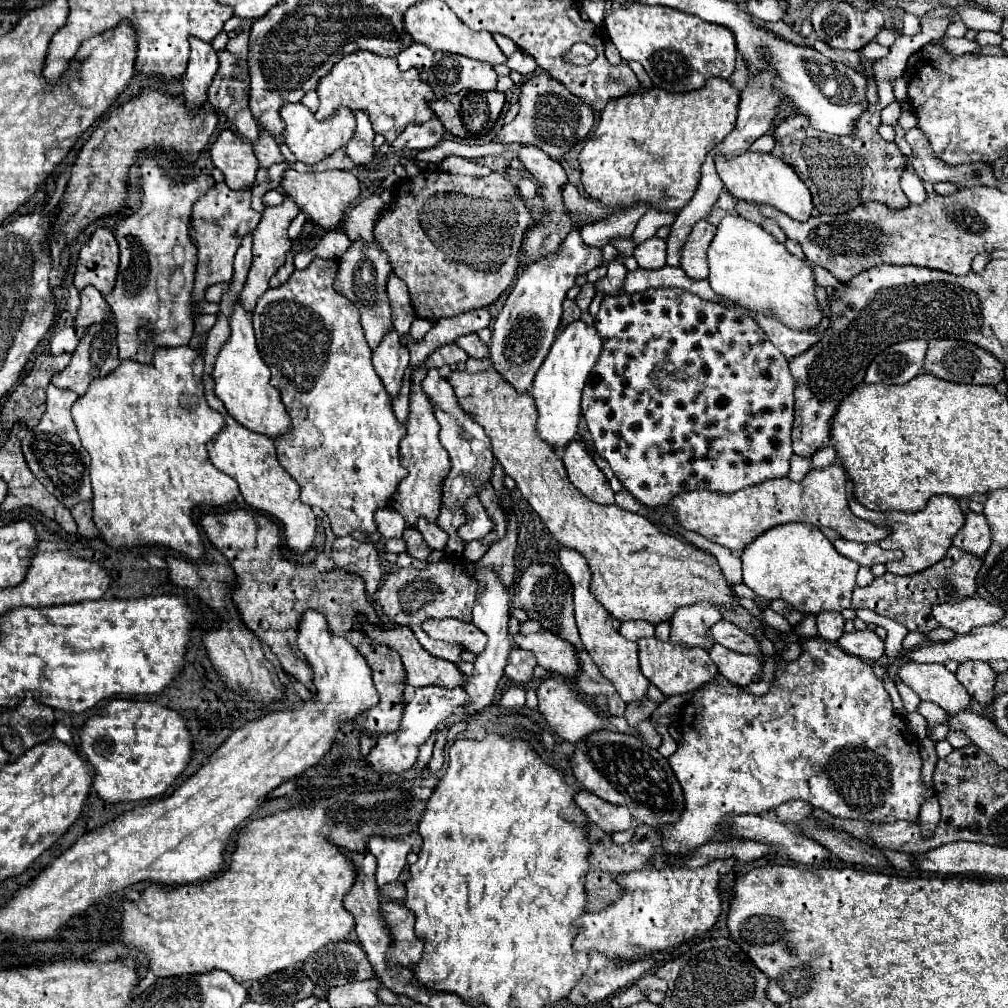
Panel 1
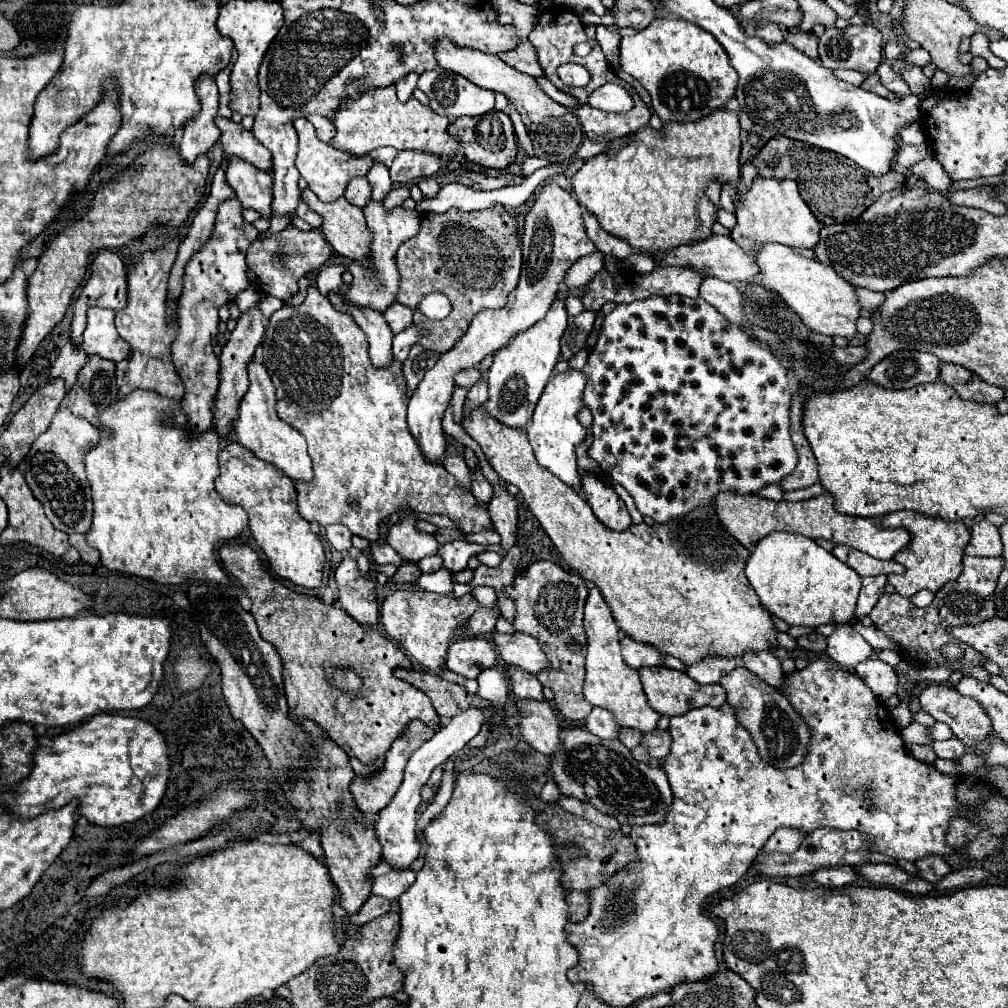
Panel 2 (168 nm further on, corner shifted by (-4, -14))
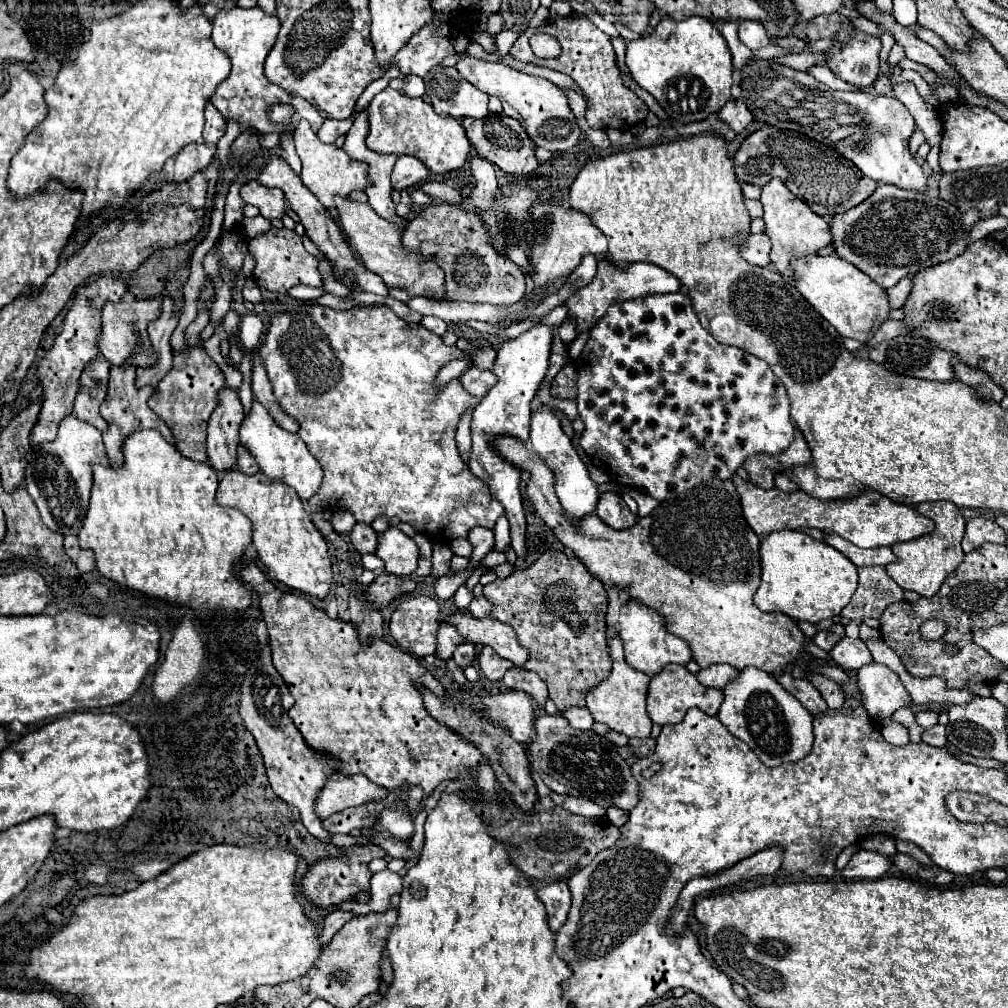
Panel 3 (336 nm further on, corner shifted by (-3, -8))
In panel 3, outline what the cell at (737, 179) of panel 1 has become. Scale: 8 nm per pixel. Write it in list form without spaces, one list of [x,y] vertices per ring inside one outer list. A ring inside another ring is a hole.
[[[777,177],[771,179],[767,185],[763,185],[761,189],[761,199],[765,215],[765,235],[769,235],[773,247],[771,247],[771,263],[779,269],[779,273],[783,273],[785,277],[791,277],[789,273],[789,257],[791,255],[813,255],[817,249],[825,247],[831,243],[831,235],[829,235],[829,225],[823,217],[819,217],[817,213],[813,213],[801,199],[797,199],[787,187],[785,183],[781,183]]]

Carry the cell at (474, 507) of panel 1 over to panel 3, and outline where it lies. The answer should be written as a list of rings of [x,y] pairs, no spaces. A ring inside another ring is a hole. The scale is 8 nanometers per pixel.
[[[467,409],[457,425],[457,449],[465,463],[469,463],[469,455],[471,455],[471,417],[473,411]]]

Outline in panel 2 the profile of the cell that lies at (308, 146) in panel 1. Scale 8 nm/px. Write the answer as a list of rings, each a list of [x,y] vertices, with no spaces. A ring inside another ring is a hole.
[[[296,119],[294,127],[298,131],[298,139],[300,139],[300,149],[298,149],[298,157],[296,157],[296,167],[300,171],[300,175],[308,181],[308,187],[322,199],[322,201],[334,201],[338,197],[344,195],[350,179],[354,177],[362,177],[370,171],[372,167],[372,159],[368,155],[364,157],[350,157],[348,153],[342,153],[334,147],[330,147],[328,143],[322,143],[320,139],[316,139],[314,127],[310,121],[306,119]]]

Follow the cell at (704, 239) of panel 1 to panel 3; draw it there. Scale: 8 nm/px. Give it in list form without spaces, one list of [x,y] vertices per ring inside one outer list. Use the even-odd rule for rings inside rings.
[[[603,257],[599,259],[595,279],[587,287],[573,293],[571,299],[565,301],[565,305],[569,307],[569,315],[577,319],[579,331],[585,331],[585,329],[591,329],[605,315],[609,305],[617,301],[627,301],[627,299],[649,295],[649,293],[673,293],[679,289],[681,289],[681,281],[653,263],[631,263],[627,265],[627,269],[619,269],[617,265],[613,265],[613,261]]]

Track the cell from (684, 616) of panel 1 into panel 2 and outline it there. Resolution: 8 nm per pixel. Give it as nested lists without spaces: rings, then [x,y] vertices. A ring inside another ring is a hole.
[[[706,657],[702,661],[698,661],[696,665],[688,667],[688,675],[698,681],[700,685],[714,685],[720,683],[720,677],[730,673],[732,669],[738,667],[736,659],[728,659],[728,657]]]

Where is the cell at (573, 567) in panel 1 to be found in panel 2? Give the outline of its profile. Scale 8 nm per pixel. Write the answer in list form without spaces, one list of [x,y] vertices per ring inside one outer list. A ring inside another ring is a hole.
[[[594,587],[590,589],[586,607],[584,607],[584,629],[588,635],[588,657],[586,657],[586,683],[584,683],[584,697],[590,705],[602,707],[610,711],[620,727],[638,729],[642,733],[654,731],[660,715],[648,705],[640,675],[636,669],[626,667],[620,655],[620,639],[618,639],[618,625],[612,617],[610,607],[606,605],[600,591]]]

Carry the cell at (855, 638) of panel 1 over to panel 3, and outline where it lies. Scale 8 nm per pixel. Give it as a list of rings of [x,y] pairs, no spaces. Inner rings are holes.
[[[871,661],[857,671],[857,679],[865,697],[865,709],[877,721],[891,717],[903,705],[911,705],[903,683],[887,665]]]

